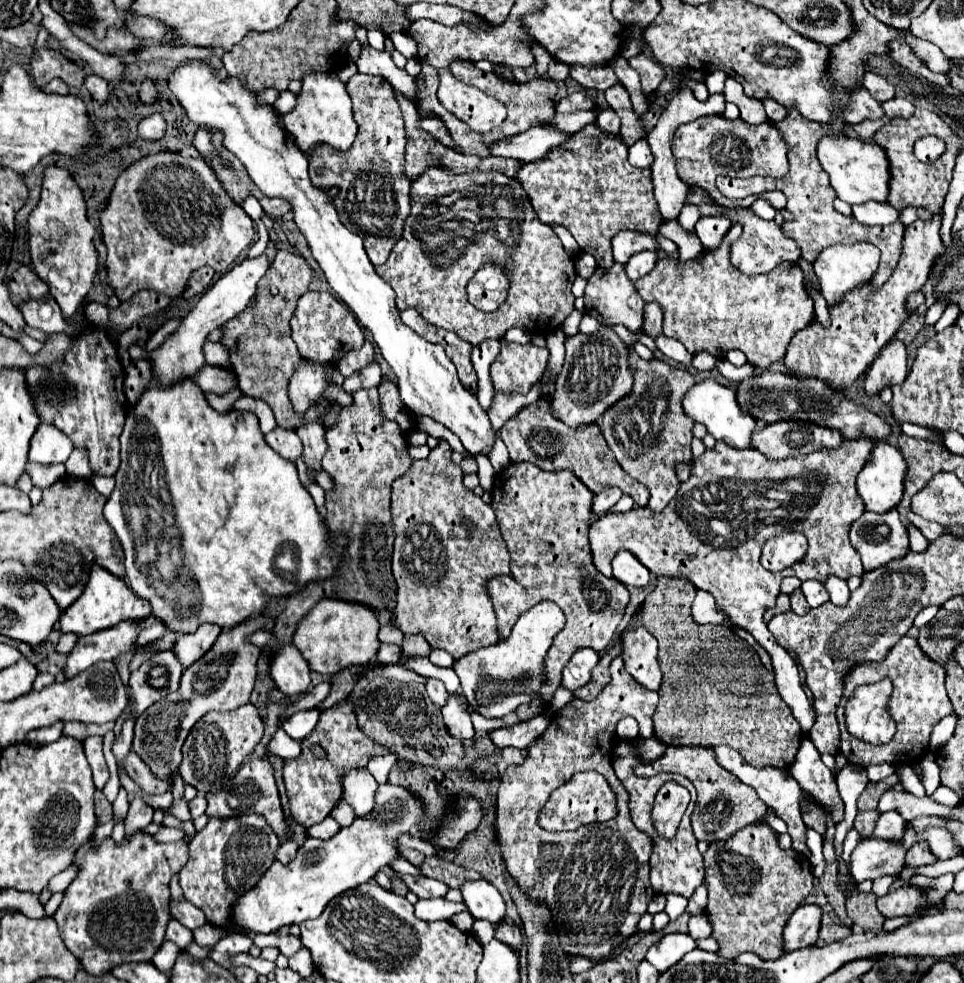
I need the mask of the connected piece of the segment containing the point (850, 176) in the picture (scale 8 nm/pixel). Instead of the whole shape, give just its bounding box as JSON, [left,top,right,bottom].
[817,135,889,205]

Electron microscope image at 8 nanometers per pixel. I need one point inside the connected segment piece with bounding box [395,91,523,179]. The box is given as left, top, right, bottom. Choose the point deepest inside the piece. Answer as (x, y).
(422, 149)

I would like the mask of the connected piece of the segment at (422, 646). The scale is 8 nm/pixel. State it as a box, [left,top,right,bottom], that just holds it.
[403,633,431,659]

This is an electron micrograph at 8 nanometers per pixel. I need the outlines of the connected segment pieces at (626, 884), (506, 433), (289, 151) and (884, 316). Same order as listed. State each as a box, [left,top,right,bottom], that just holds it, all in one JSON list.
[[497,657,659,959],[499,395,649,507],[167,59,495,453],[783,211,945,393]]

